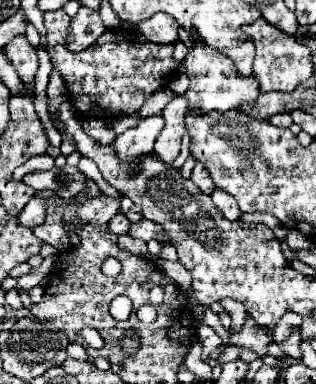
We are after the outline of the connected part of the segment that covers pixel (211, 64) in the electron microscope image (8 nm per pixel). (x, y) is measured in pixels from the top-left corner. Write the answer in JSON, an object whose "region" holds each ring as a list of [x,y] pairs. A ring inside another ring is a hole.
{"region":[[[192,33],[192,47],[188,49],[184,65],[186,65],[186,75],[190,79],[190,87],[186,91],[190,109],[200,109],[200,113],[208,113],[212,109],[228,111],[228,109],[238,109],[242,103],[256,101],[256,95],[258,95],[256,79],[252,77],[240,79],[234,71],[234,63],[222,53],[216,53],[204,43],[198,43],[198,37],[194,33]]]}

